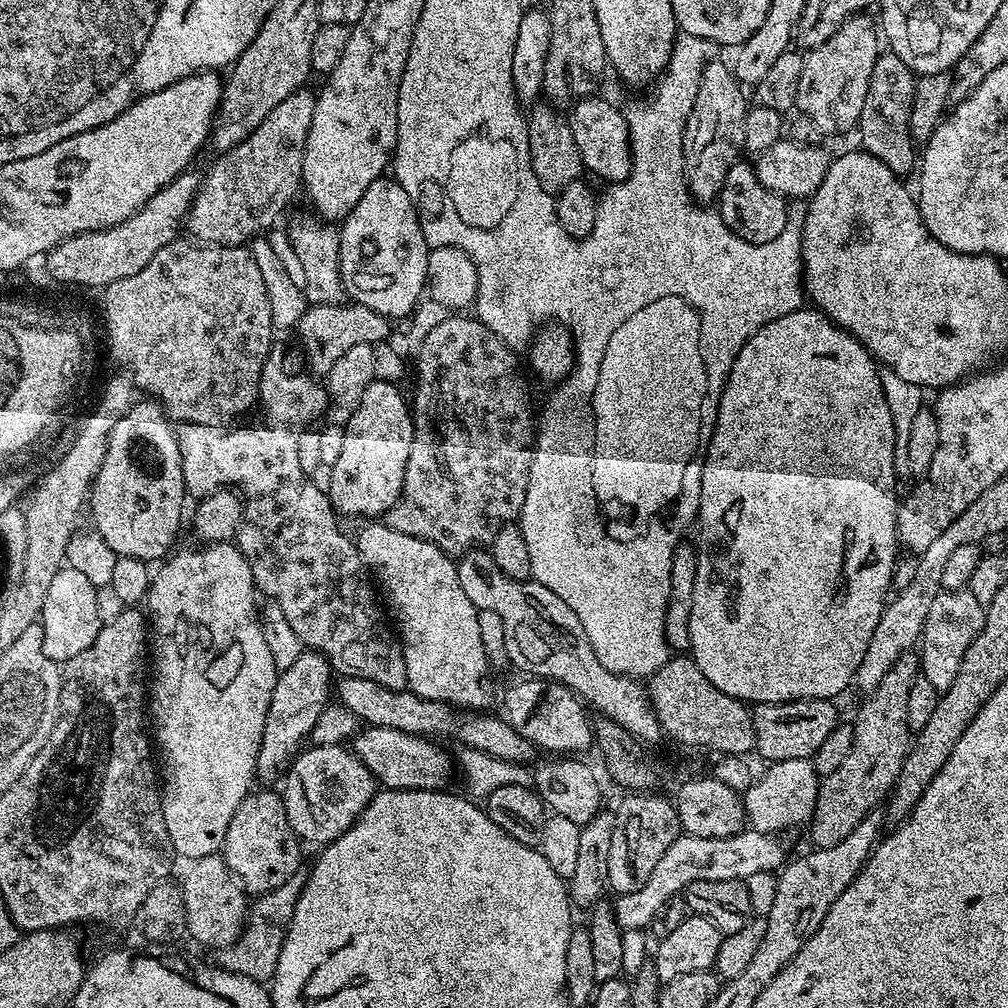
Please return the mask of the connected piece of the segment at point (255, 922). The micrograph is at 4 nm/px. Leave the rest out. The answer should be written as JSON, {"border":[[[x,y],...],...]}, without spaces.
{"border":[[[303,871],[295,872],[290,879],[282,882],[282,886],[278,886],[278,890],[270,890],[251,901],[244,933],[226,949],[225,956],[228,957],[222,960],[223,967],[251,980],[271,981],[274,970],[278,970],[278,954],[282,954],[282,942],[294,918],[294,910],[304,889],[305,879]]]}

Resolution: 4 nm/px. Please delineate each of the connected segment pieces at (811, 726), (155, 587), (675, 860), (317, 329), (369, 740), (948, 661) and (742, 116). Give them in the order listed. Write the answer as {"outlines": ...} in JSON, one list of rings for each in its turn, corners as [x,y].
{"outlines":[[[[787,700],[781,704],[751,705],[752,725],[754,726],[755,755],[760,755],[764,762],[802,758],[811,760],[813,754],[822,746],[822,741],[829,736],[838,723],[835,703],[832,700]]],[[[225,542],[222,544],[204,544],[203,546],[196,546],[200,548],[184,548],[180,553],[177,551],[175,555],[171,558],[165,559],[163,563],[159,565],[158,571],[153,575],[152,584],[148,587],[148,598],[146,601],[147,611],[150,613],[152,611],[152,616],[150,620],[150,632],[151,632],[151,640],[150,640],[150,648],[154,653],[154,671],[150,676],[150,692],[156,695],[156,705],[151,705],[150,708],[150,724],[156,727],[156,736],[154,732],[154,740],[158,745],[158,760],[162,765],[162,776],[168,779],[168,785],[165,783],[162,788],[162,795],[160,798],[160,805],[162,806],[162,810],[164,811],[164,821],[166,822],[166,834],[170,834],[170,842],[172,843],[172,851],[175,853],[177,857],[185,856],[188,862],[197,860],[198,858],[202,858],[203,856],[215,856],[217,853],[223,849],[224,839],[226,838],[226,826],[230,826],[230,818],[234,818],[234,810],[238,810],[238,806],[243,800],[253,791],[254,788],[254,777],[256,775],[256,763],[258,762],[258,750],[260,749],[260,743],[262,742],[262,730],[266,726],[266,710],[270,710],[270,694],[274,694],[274,686],[276,685],[276,677],[278,675],[276,671],[276,667],[274,666],[274,658],[270,658],[270,650],[266,646],[266,638],[264,637],[264,631],[262,630],[262,626],[260,625],[260,621],[262,619],[261,613],[258,611],[258,604],[256,608],[256,600],[258,601],[258,593],[256,591],[256,583],[252,580],[252,571],[250,570],[250,566],[246,562],[246,558],[242,553],[240,553],[240,549],[236,547],[235,543]]],[[[741,830],[726,838],[698,838],[697,836],[681,834],[677,840],[670,842],[670,850],[666,850],[666,854],[662,854],[662,858],[658,861],[658,866],[654,866],[650,878],[646,878],[646,882],[642,882],[642,886],[638,886],[638,890],[615,897],[616,920],[621,929],[644,930],[651,925],[654,914],[658,914],[659,908],[666,906],[666,902],[670,902],[670,898],[681,895],[684,888],[690,886],[690,882],[695,880],[705,880],[706,882],[745,881],[750,878],[750,874],[776,872],[786,863],[784,848],[776,840],[779,839],[775,835],[755,830]]],[[[355,302],[314,304],[306,308],[294,327],[294,332],[300,335],[300,344],[308,359],[307,371],[313,377],[324,378],[327,377],[330,366],[334,366],[334,362],[338,362],[338,358],[342,358],[346,350],[363,344],[383,345],[394,332],[394,328],[388,324],[391,324],[389,317]]],[[[368,726],[357,731],[350,748],[364,763],[366,770],[370,770],[377,785],[385,789],[439,792],[451,785],[448,783],[452,780],[452,772],[454,776],[454,760],[449,753],[447,756],[436,744],[439,743],[427,736],[415,736],[402,730]]],[[[967,588],[940,591],[938,598],[934,598],[934,603],[930,605],[930,614],[926,614],[924,623],[924,634],[922,637],[922,647],[919,649],[920,672],[930,681],[930,683],[943,694],[954,682],[958,674],[958,666],[962,666],[962,654],[978,638],[978,634],[984,625],[985,605],[974,598],[974,594]]],[[[714,59],[708,63],[706,70],[702,70],[698,98],[694,98],[694,106],[684,127],[684,177],[688,180],[688,193],[693,200],[704,206],[711,205],[719,197],[722,182],[726,182],[726,173],[729,172],[730,166],[734,166],[741,159],[740,152],[745,151],[744,127],[750,104],[749,101],[744,101],[745,89],[741,81],[736,79],[735,71],[729,65],[727,68],[722,60]]]]}

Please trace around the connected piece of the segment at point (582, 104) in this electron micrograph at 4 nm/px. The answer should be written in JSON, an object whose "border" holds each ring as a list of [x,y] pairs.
{"border":[[[600,94],[587,96],[573,104],[566,119],[570,134],[574,134],[574,146],[582,154],[582,162],[589,173],[601,176],[607,182],[625,180],[632,173],[632,142],[628,137],[628,117]]]}

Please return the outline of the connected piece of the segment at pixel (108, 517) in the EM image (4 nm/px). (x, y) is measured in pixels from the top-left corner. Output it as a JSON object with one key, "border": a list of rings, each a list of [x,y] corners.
{"border":[[[140,399],[133,403],[128,413],[118,418],[118,426],[114,426],[114,430],[108,435],[106,458],[98,470],[96,479],[92,481],[90,512],[92,508],[92,520],[96,523],[94,531],[117,556],[129,556],[145,562],[160,562],[173,551],[172,543],[180,532],[180,519],[184,516],[186,493],[182,458],[178,450],[176,428],[170,423],[168,413],[155,399]]]}

